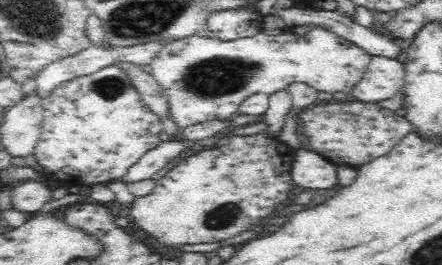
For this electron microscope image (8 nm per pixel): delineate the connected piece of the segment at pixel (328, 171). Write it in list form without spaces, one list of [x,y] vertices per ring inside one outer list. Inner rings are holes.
[[[295,149],[289,165],[289,181],[304,189],[328,189],[336,181],[337,166],[308,149]]]

